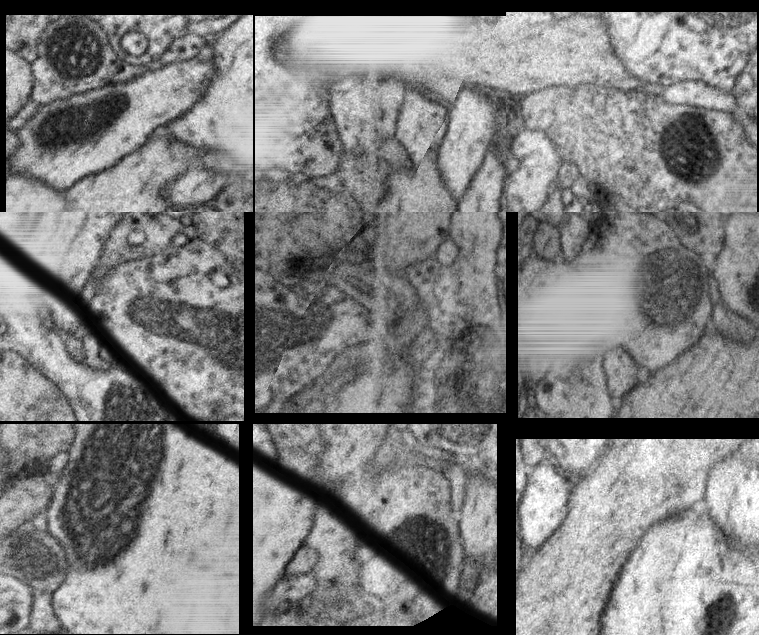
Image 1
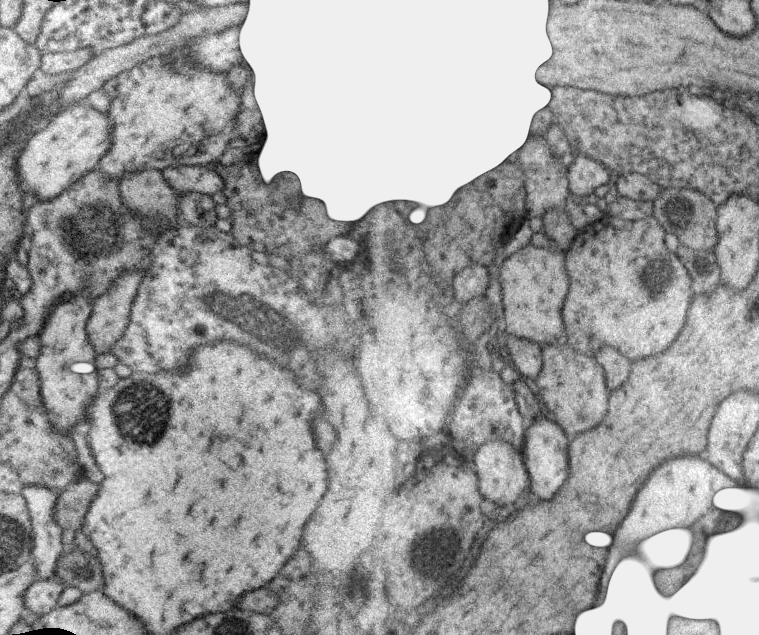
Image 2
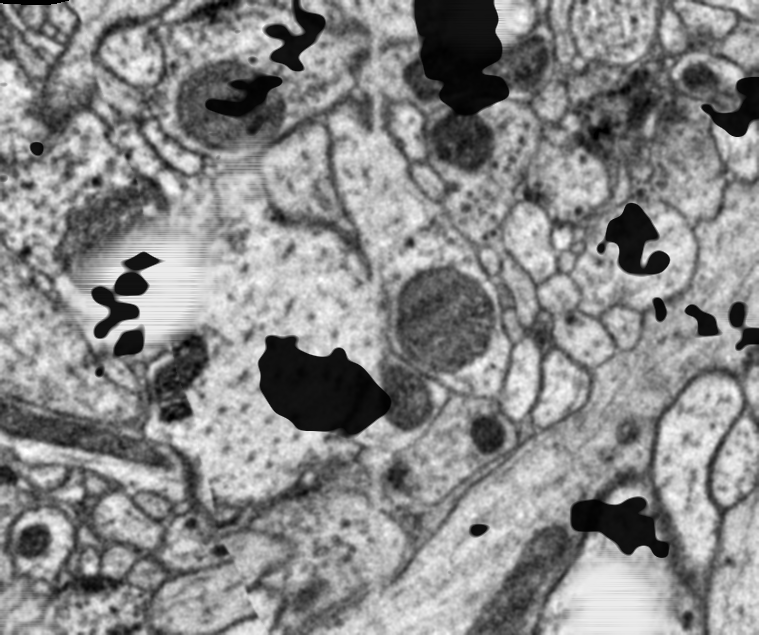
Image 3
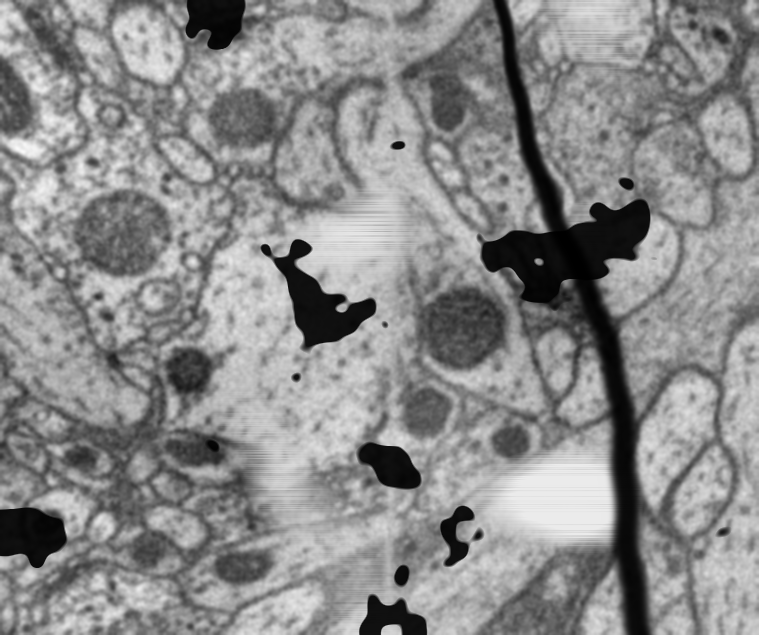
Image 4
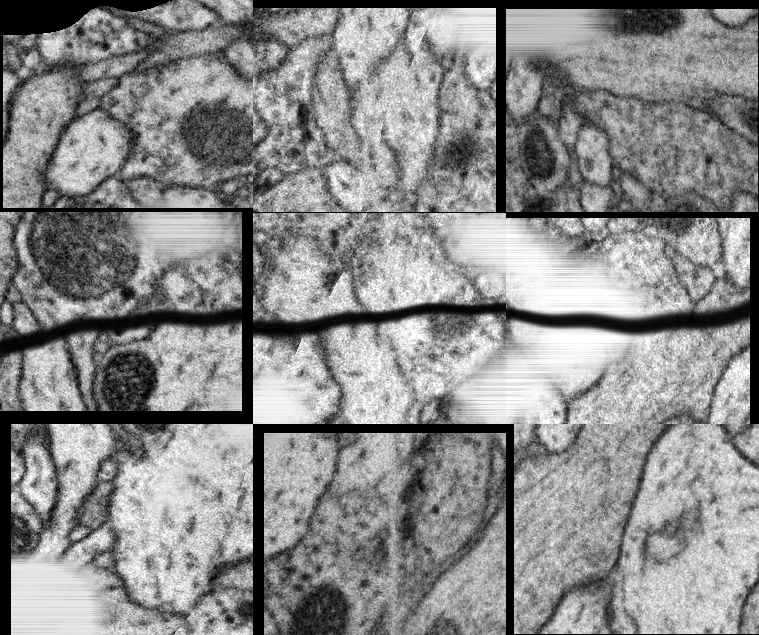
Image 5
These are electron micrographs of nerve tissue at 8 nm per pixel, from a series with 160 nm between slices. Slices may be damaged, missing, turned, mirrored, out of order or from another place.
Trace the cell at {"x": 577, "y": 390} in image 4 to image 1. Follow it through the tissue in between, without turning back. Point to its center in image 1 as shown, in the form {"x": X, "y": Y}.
{"x": 544, "y": 507}

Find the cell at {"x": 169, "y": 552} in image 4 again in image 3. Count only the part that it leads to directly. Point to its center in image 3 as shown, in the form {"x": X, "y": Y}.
{"x": 147, "y": 573}

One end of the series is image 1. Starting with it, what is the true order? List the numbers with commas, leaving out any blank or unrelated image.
1, 2, 5, 3, 4

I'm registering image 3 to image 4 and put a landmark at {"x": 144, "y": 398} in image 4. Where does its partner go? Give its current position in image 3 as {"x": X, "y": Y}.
{"x": 143, "y": 411}

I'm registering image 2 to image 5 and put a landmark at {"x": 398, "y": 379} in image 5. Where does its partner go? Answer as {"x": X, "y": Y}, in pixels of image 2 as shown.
{"x": 395, "y": 410}

